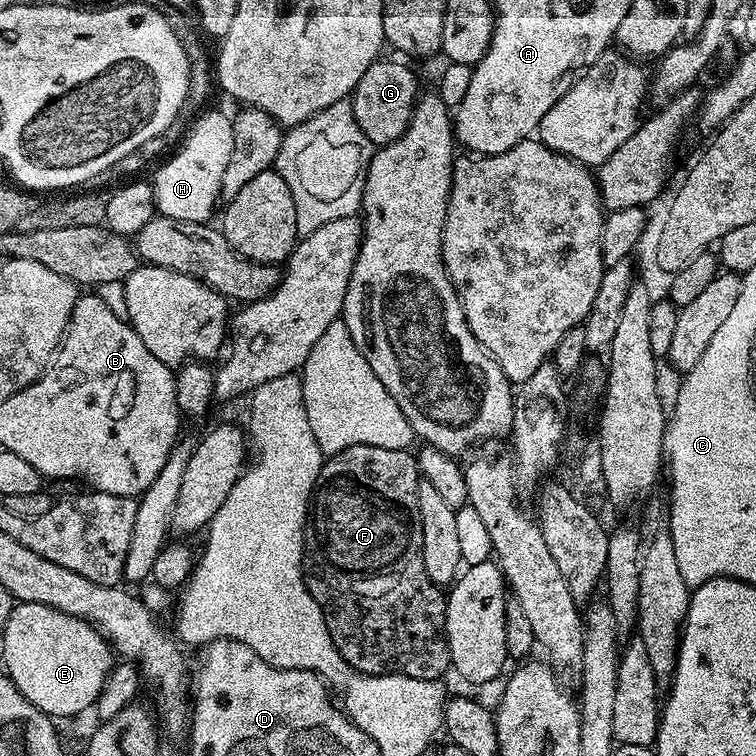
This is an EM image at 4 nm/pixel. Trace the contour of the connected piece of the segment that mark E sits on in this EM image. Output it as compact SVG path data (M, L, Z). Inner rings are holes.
M17 603L2 636L3 671L31 704L53 718L89 711L114 667L114 649L92 621L45 604Z

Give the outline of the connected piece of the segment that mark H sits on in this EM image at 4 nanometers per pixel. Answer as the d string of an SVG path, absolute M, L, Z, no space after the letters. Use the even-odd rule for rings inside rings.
M201 111L191 121L182 143L171 153L173 156L169 155L163 161L165 164L157 170L156 177L151 177L150 183L156 199L156 210L161 216L195 224L203 224L213 219L211 217L212 207L215 206L216 200L221 199L222 176L226 174L226 166L230 162L230 154L234 150L234 134L232 133L232 116L229 113L208 111Z

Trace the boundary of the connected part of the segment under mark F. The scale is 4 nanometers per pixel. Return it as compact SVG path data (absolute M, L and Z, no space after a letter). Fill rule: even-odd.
M365 444L350 446L349 448L342 449L341 452L329 455L327 459L325 459L324 465L320 467L320 476L316 479L316 490L312 494L310 515L307 524L304 525L304 584L310 590L314 602L318 602L318 606L326 618L326 626L330 630L330 638L334 642L338 654L342 654L344 661L346 661L356 672L361 672L367 676L409 676L410 678L418 678L419 680L439 681L441 679L440 675L446 670L449 671L452 663L450 650L448 649L448 636L444 633L446 630L446 606L448 605L446 592L441 585L435 584L426 574L426 566L424 565L424 559L422 558L422 522L420 521L420 515L418 514L418 494L416 493L421 479L422 477L418 467L417 457L413 455L409 449L399 448L398 450L386 450L382 446L366 446Z

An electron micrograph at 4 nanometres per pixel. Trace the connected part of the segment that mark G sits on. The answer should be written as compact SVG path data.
M381 58L372 63L366 74L362 74L358 86L352 91L350 103L358 126L362 126L373 145L383 146L397 140L408 128L417 99L415 74L396 60Z

